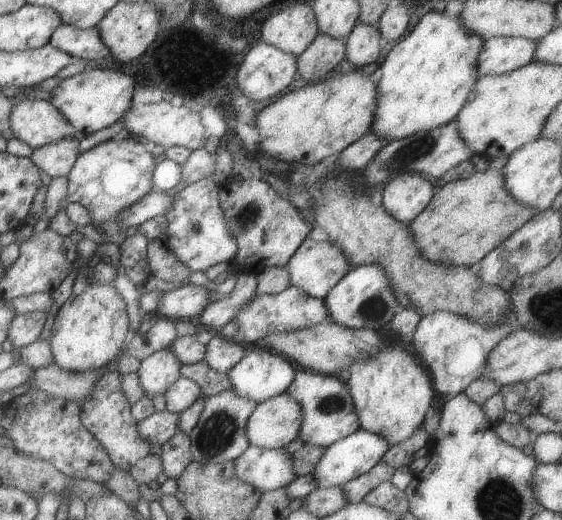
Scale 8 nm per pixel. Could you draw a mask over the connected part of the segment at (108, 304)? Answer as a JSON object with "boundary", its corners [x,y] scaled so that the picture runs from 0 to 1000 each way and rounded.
{"boundary":[[[165,546],[144,563],[126,571],[107,592],[98,610],[87,660],[93,667],[96,696],[121,715],[153,715],[158,712],[180,712],[217,679],[222,667],[224,644],[231,637],[231,617],[222,575],[203,550],[196,546]]]}

